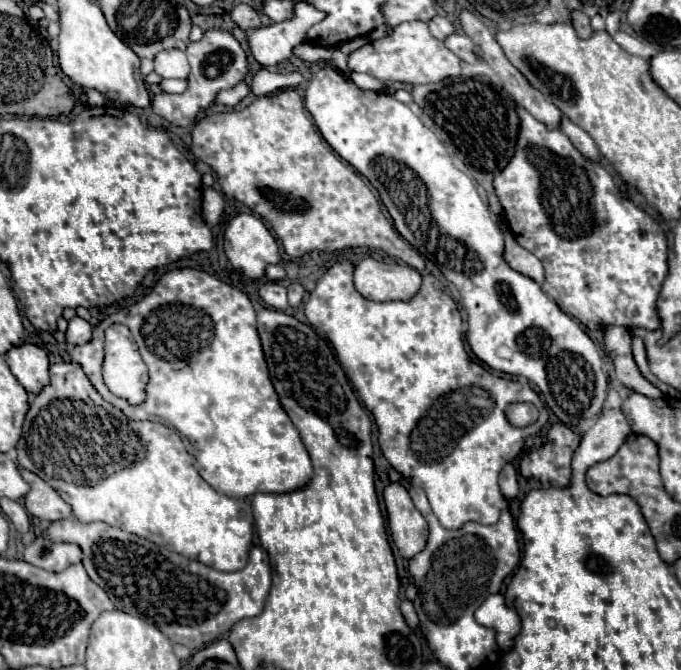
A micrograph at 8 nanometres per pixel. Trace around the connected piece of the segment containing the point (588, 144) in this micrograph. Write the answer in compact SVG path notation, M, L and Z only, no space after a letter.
M566 117L562 119L560 127L562 127L562 133L568 135L568 139L574 143L574 147L578 147L578 151L582 151L582 155L586 155L586 159L598 159L598 161L602 159L596 143L592 141L592 137L584 129L580 129L578 125L574 125Z

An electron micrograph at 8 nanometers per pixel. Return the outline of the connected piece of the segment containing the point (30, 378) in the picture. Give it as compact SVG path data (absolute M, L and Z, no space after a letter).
M22 345L14 347L6 353L6 363L12 371L12 375L18 379L18 383L28 391L28 393L38 393L46 383L50 383L48 375L48 353L36 345Z

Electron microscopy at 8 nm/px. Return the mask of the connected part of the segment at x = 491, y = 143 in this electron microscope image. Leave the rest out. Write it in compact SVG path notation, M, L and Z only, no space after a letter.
M448 77L430 85L416 85L412 89L414 103L428 113L436 123L436 135L442 145L448 149L452 159L466 175L476 179L488 193L490 207L496 215L502 215L502 207L496 199L492 179L498 171L506 167L506 163L514 157L520 119L516 113L516 105L506 91L498 91L488 77Z

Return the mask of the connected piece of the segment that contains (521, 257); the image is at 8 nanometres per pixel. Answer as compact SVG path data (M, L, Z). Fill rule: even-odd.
M506 231L506 261L512 269L528 275L530 279L534 279L536 283L544 281L544 267L540 263L540 259L536 255L532 255L530 251L526 251L524 247L520 247L512 235L512 231Z

